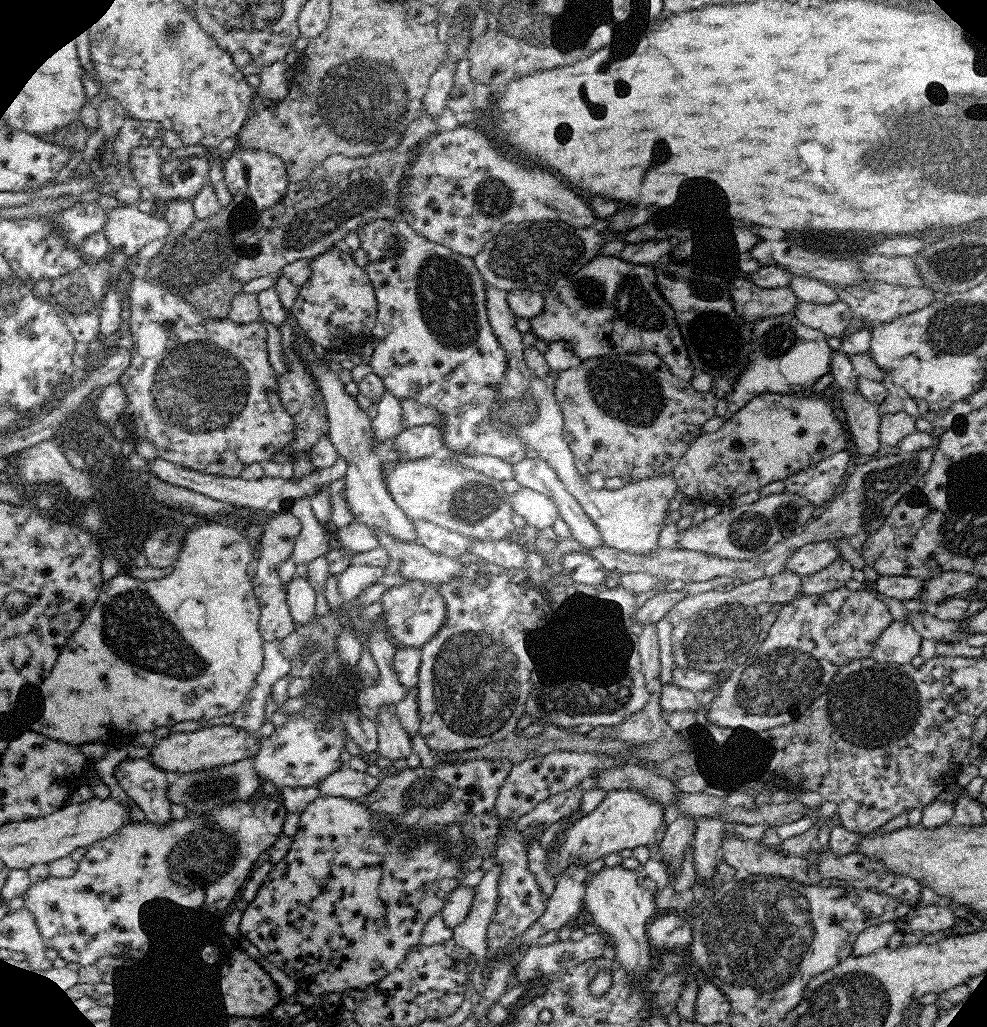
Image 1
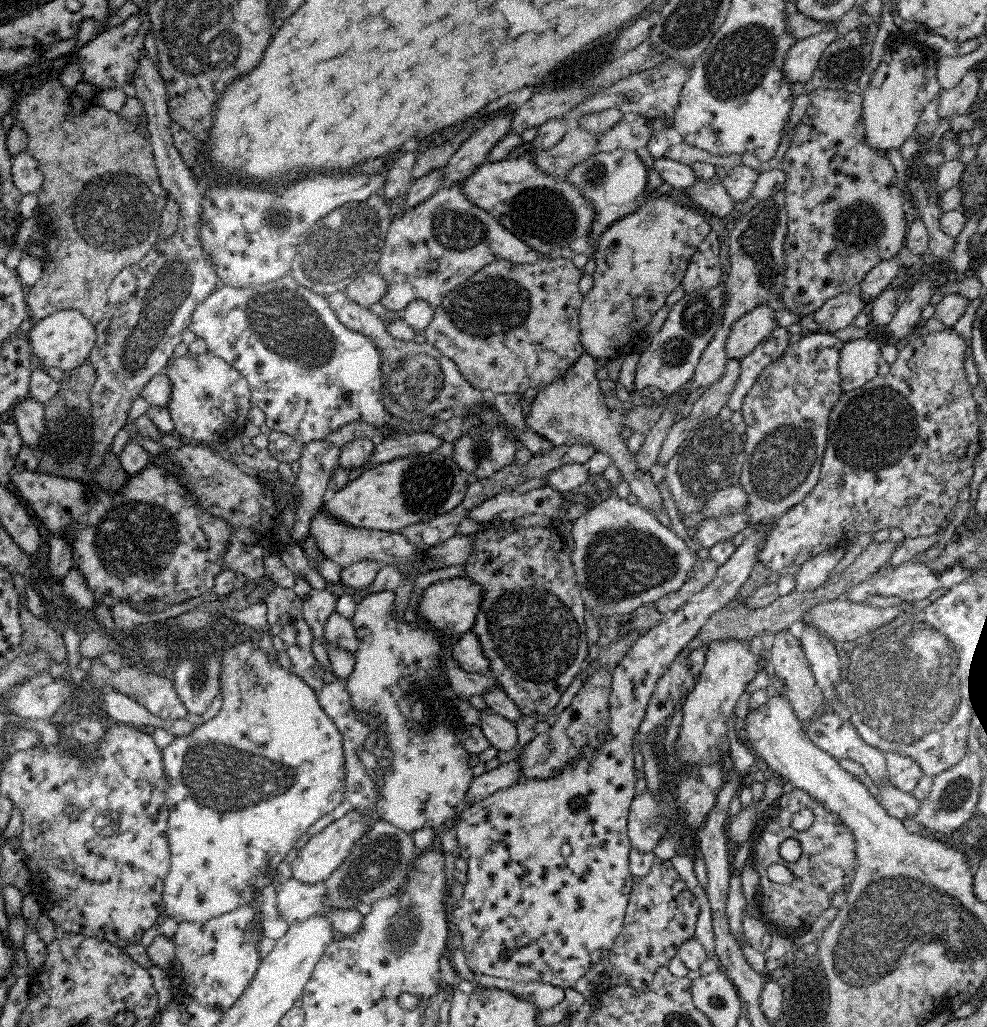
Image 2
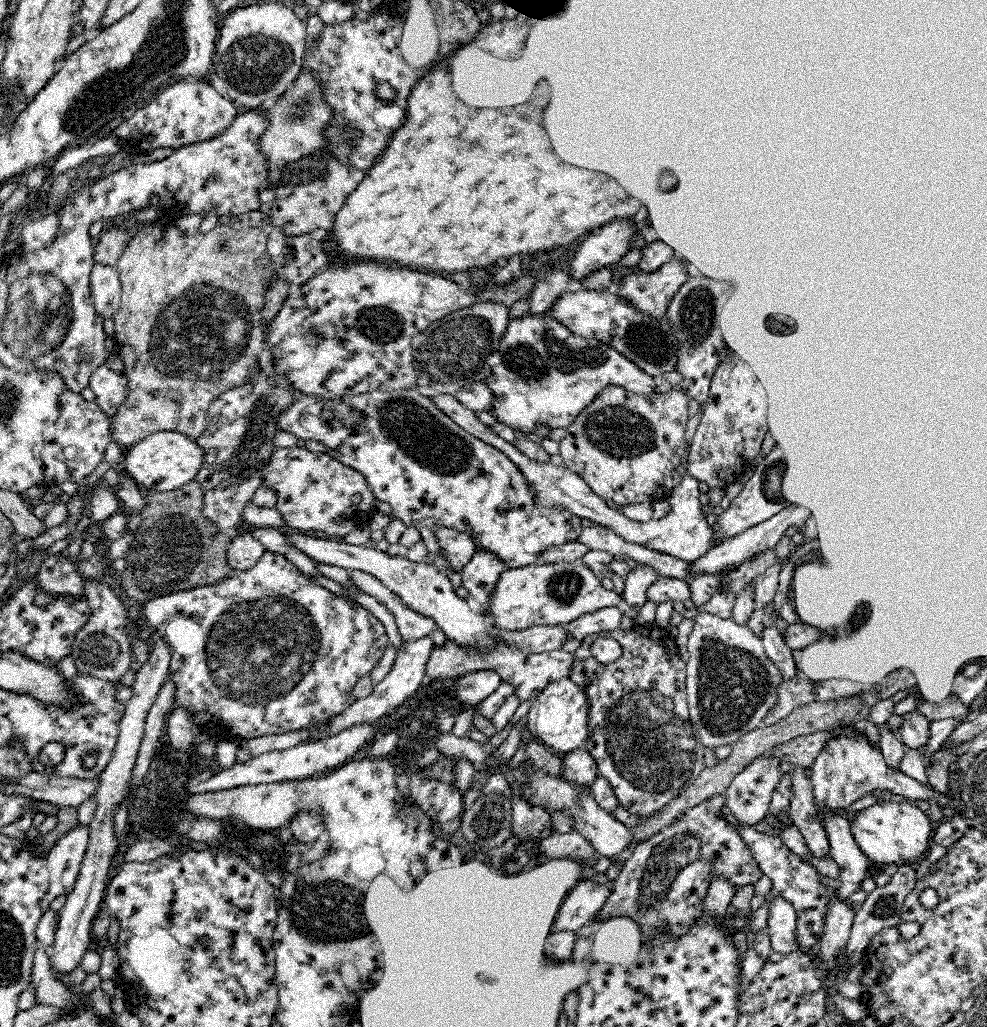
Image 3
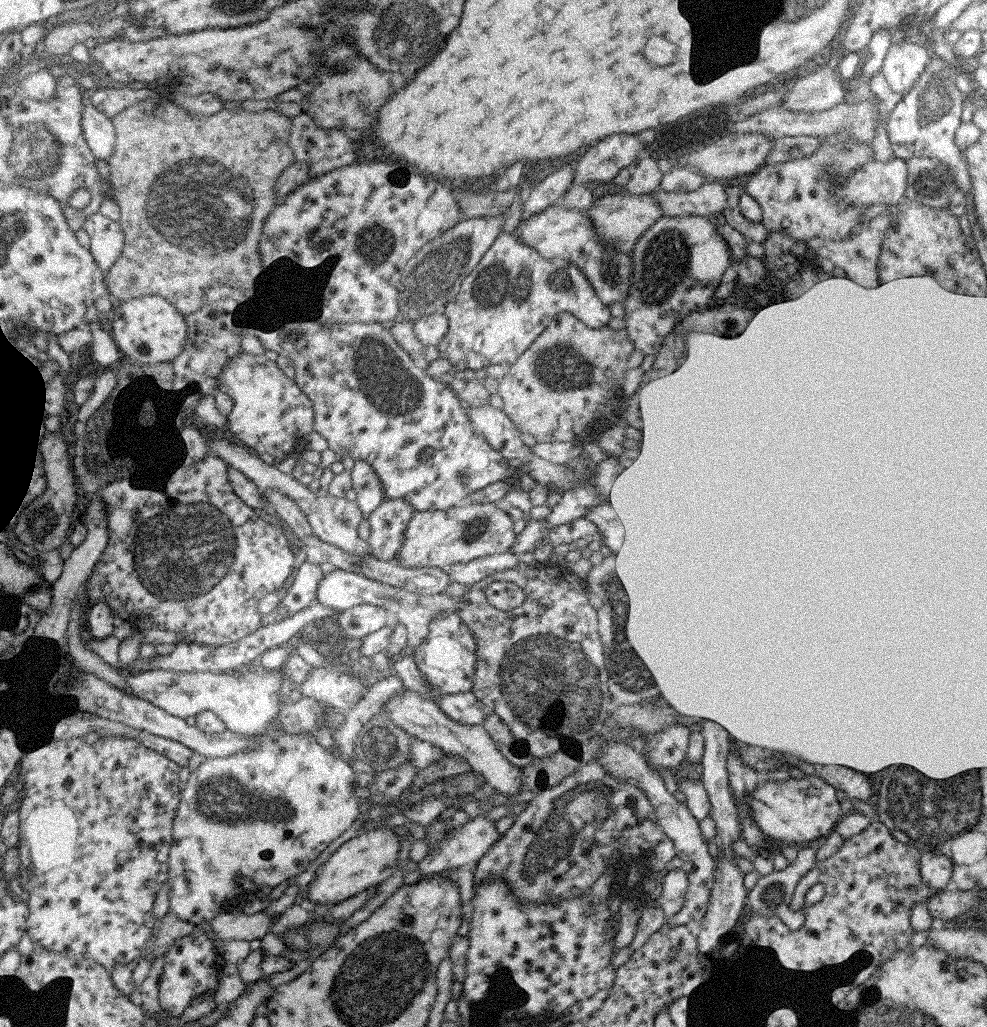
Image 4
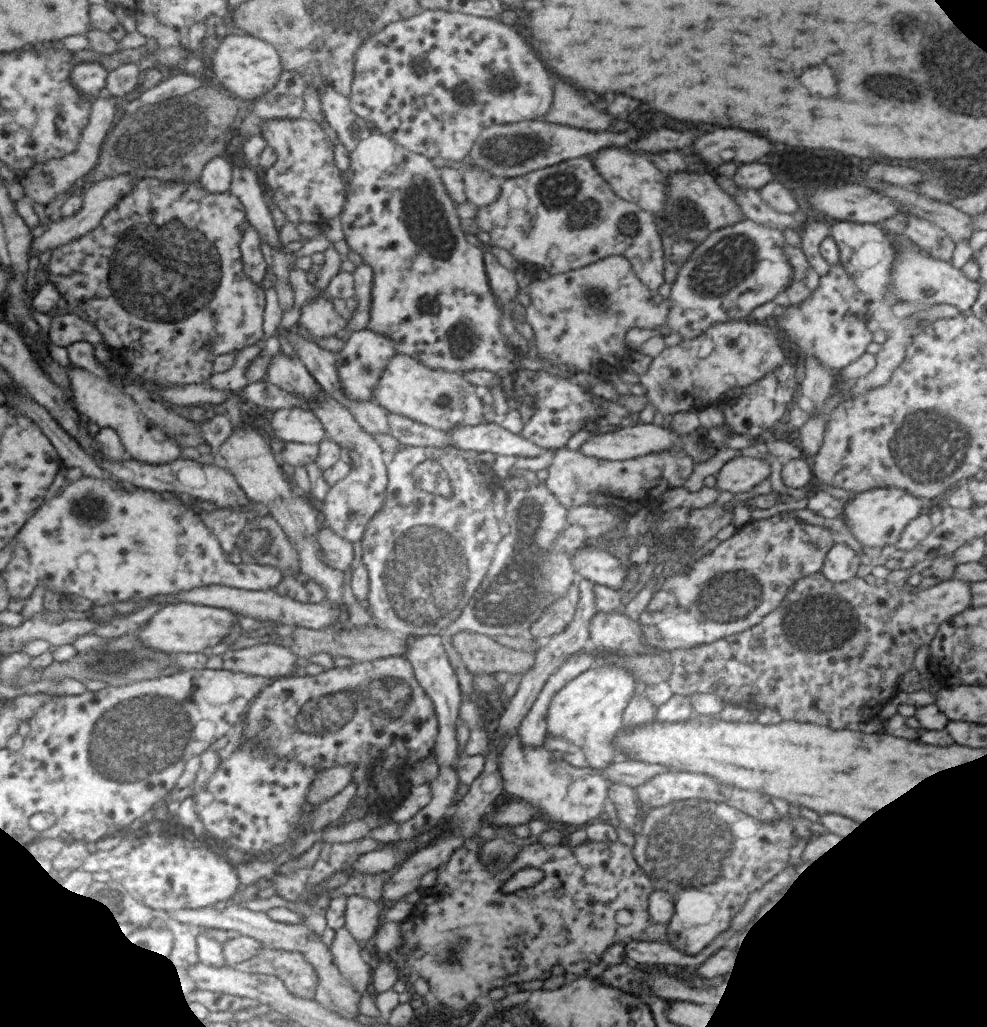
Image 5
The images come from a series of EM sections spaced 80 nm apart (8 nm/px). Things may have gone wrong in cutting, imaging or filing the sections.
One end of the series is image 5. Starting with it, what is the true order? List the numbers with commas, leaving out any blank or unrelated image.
5, 4, 3, 1, 2

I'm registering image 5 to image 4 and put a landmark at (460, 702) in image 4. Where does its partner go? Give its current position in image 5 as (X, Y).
(344, 546)

